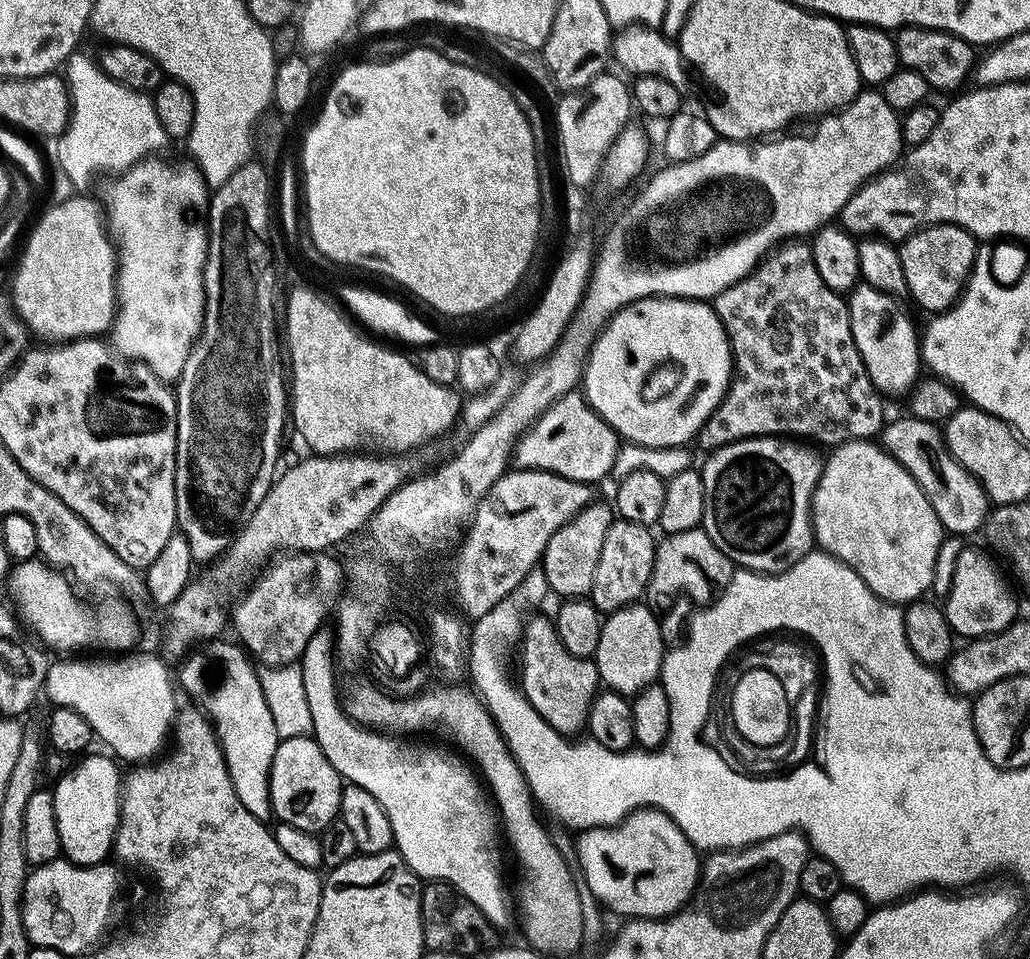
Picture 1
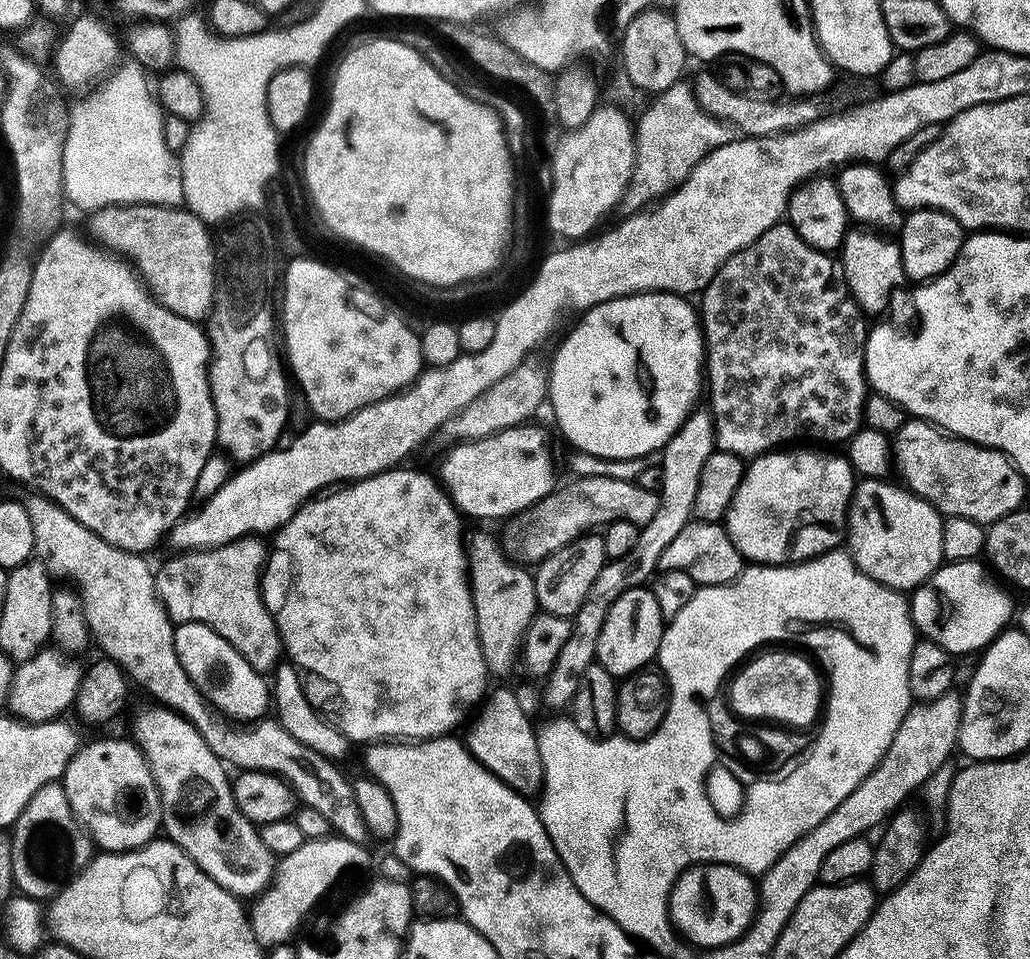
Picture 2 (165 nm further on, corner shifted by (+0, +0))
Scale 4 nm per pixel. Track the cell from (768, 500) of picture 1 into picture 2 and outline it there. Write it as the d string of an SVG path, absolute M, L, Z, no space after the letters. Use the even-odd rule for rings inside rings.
M777 450L751 461L742 478L742 486L738 486L738 494L734 494L734 502L730 502L726 517L730 538L745 561L756 566L807 564L827 552L837 551L846 540L848 512L852 508L852 496L858 483L856 469L848 458L831 456L828 450L792 451L796 450Z

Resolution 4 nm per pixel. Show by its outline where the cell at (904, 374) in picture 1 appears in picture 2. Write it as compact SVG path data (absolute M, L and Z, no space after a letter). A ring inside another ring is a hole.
M865 228L849 229L840 252L840 261L846 274L848 290L856 304L869 317L884 313L896 288L907 285L904 261L896 258L895 247L885 237Z

